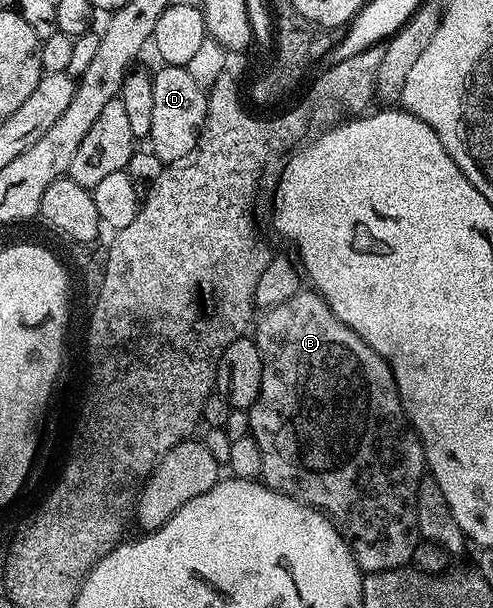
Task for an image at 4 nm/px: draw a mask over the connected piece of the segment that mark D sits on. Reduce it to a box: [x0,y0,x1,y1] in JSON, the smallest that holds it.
[148,65,207,164]

